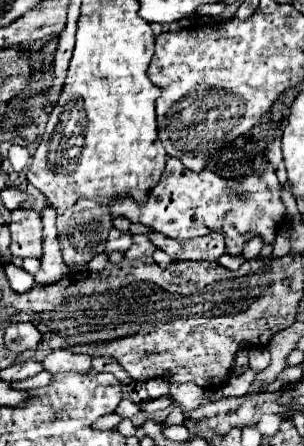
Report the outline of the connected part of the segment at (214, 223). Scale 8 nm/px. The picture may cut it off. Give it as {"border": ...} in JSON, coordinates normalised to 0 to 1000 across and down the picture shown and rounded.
{"border":[[[559,354],[546,363],[533,399],[487,430],[487,444],[474,453],[454,453],[428,439],[375,439],[349,462],[368,489],[408,484],[428,498],[461,498],[579,538],[671,529],[691,516],[717,511],[737,520],[750,570],[796,570],[803,547],[842,525],[862,529],[868,543],[901,543],[908,516],[934,498],[921,408],[895,372],[882,372],[868,386],[829,386],[796,408],[763,408],[724,399],[691,381],[664,381],[658,390],[645,390],[605,377],[605,368],[586,354]]]}

